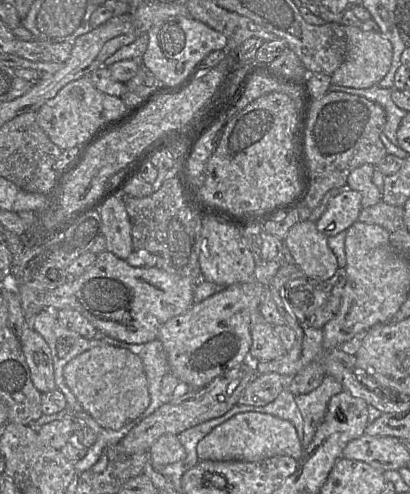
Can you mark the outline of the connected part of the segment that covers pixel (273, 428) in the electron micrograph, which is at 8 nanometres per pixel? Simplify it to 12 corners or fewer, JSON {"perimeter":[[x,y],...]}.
{"perimeter":[[238,413],[198,442],[199,460],[299,460],[295,426]]}

